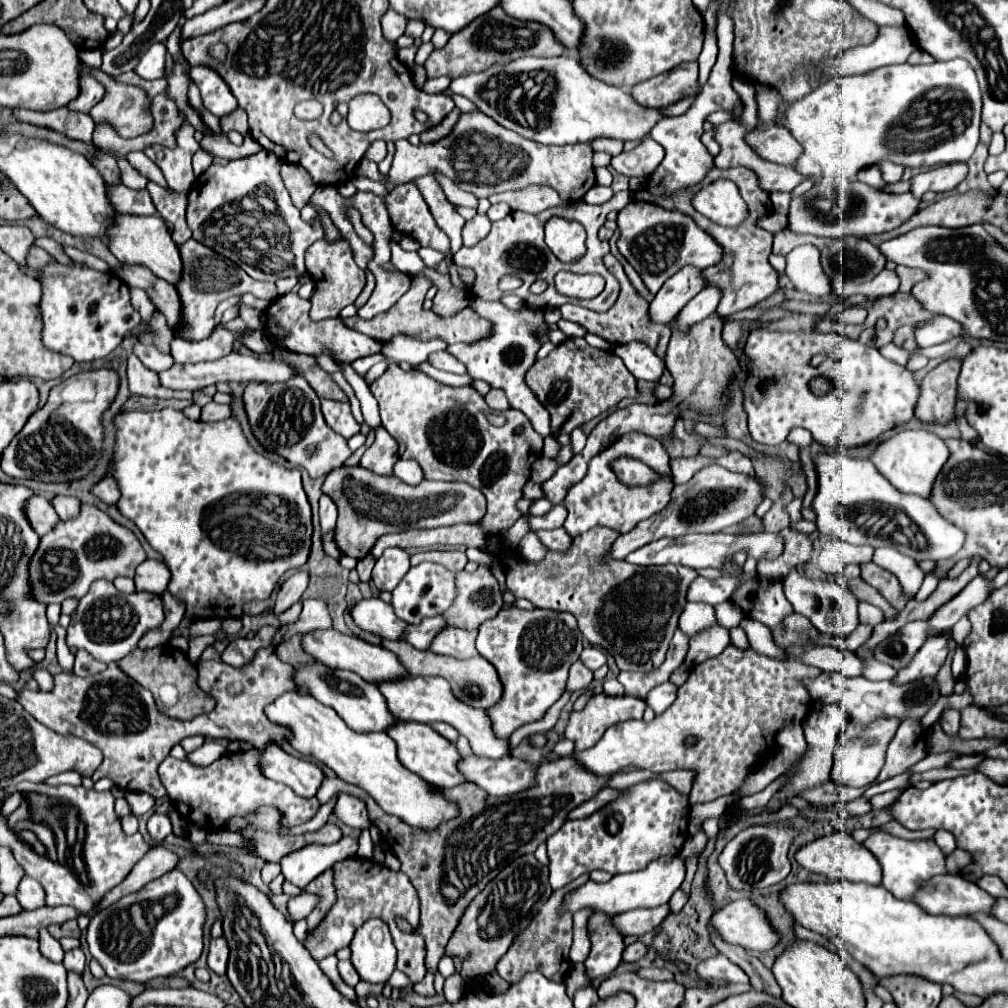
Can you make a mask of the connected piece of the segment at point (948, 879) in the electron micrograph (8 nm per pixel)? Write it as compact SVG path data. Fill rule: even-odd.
M935 875L911 901L931 915L971 915L977 911L991 915L995 899L963 875Z

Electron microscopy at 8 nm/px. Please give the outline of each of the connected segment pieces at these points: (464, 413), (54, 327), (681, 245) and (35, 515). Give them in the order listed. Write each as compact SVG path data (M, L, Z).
M391 365L385 371L385 375L381 375L369 385L369 389L379 401L383 427L399 441L401 459L415 459L425 471L425 479L465 481L471 487L485 491L487 513L481 519L481 523L491 533L507 531L521 517L521 511L517 509L517 501L523 497L523 485L529 481L531 475L529 459L535 457L535 453L543 451L543 437L533 431L529 419L525 419L521 411L505 409L503 415L507 417L507 425L493 427L487 421L487 413L491 409L487 407L485 397L479 395L473 387L447 387L417 369L403 371L397 365Z
M51 263L39 269L43 279L43 343L51 351L73 357L75 361L95 361L107 357L123 337L141 323L141 315L131 307L129 287L113 273L87 269L83 265L65 267Z
M633 201L629 207L619 211L617 225L621 227L621 237L617 241L619 249L629 249L629 263L635 267L635 271L641 275L647 289L655 295L661 285L675 275L685 265L695 267L713 267L721 261L721 245L717 241L701 231L695 221L679 211L667 211L661 207L655 207L651 203Z
M33 495L33 499L29 499L29 503L25 503L25 515L27 515L33 531L37 531L37 535L45 535L59 521L51 503L39 495Z

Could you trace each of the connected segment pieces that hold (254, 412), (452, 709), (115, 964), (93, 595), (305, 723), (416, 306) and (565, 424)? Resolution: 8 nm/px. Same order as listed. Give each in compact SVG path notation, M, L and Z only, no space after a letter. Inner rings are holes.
M293 377L289 383L249 383L245 389L245 409L255 437L267 451L275 451L289 463L309 471L313 479L341 467L351 455L347 441L337 435L321 415L321 401L303 377Z
M427 675L427 677L401 677L401 679L391 679L391 681L381 681L377 683L377 689L381 695L387 699L387 707L393 713L393 717L403 719L403 721L417 721L417 723L433 723L433 721L443 721L449 723L459 731L459 735L465 735L469 739L469 745L475 755L479 757L489 757L489 759L501 759L501 755L509 755L507 741L497 739L491 731L491 721L483 709L475 709L459 701L453 693L449 683L443 677L437 675Z
M169 871L161 879L145 885L141 891L111 903L91 917L85 941L89 953L99 961L111 979L125 979L133 983L147 983L157 977L173 977L187 965L195 963L203 953L203 925L205 925L205 903L193 883L179 871ZM169 895L177 895L173 911L165 913L149 935L139 935L137 929L125 929L125 913L131 905L149 905L163 901Z
M101 579L101 581L95 581L91 585L89 593L79 601L79 607L71 615L71 625L67 629L67 645L69 647L77 647L77 649L85 649L97 661L103 661L103 663L121 661L123 657L127 657L137 647L141 635L147 629L151 629L151 627L159 627L161 621L163 621L161 597L157 597L153 593L131 593L131 595L125 595L125 593L117 591L111 581L103 581Z
M287 691L265 707L265 715L271 723L277 723L289 731L289 743L305 757L313 757L335 771L335 775L351 785L363 787L385 813L395 815L409 823L411 827L433 829L443 821L457 817L457 805L447 801L443 795L431 791L433 787L425 783L419 775L413 775L397 759L397 747L393 739L383 731L357 733L341 723L341 717L297 691Z
M415 275L411 279L409 291L397 301L397 307L393 307L393 311L385 311L385 315L377 315L377 319L369 319L369 321L365 321L361 317L349 317L349 319L343 319L343 323L359 333L377 337L377 341L381 341L381 343L387 343L391 337L399 335L399 333L407 333L407 335L421 337L421 339L441 337L447 343L477 343L477 339L485 339L485 335L489 335L489 321L481 319L471 307L465 307L463 311L459 311L453 317L439 317L433 311L425 311L423 301L431 287L433 287L433 283L425 275Z
M583 337L565 339L545 359L535 361L525 377L529 389L551 413L553 433L571 433L575 427L607 413L625 397L637 397L637 379L613 351L587 345Z

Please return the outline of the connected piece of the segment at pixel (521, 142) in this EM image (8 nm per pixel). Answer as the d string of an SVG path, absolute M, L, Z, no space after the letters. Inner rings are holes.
M471 111L471 113L463 113L457 121L457 125L451 129L451 133L443 139L439 139L437 143L421 143L421 145L411 145L409 141L395 141L395 159L389 171L389 189L393 189L399 183L409 183L415 177L421 175L435 175L441 173L445 177L449 177L459 189L473 193L475 197L489 197L493 193L501 193L501 191L515 191L515 189L525 189L529 185L547 185L553 187L559 197L563 201L577 201L583 199L583 195L595 185L595 171L593 171L593 149L591 143L577 143L577 145L541 145L541 143L533 143L513 131L507 131L505 127L497 125L497 121L493 121L491 117L483 115L481 111Z

